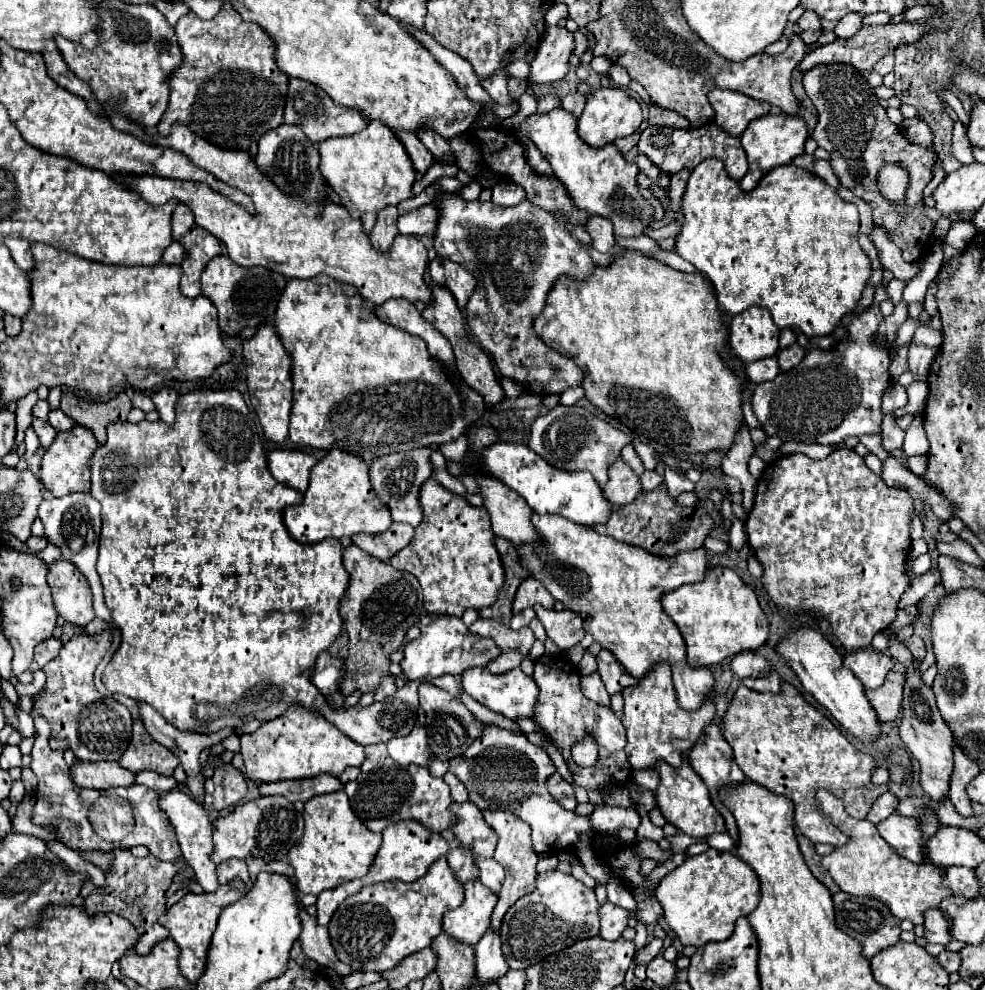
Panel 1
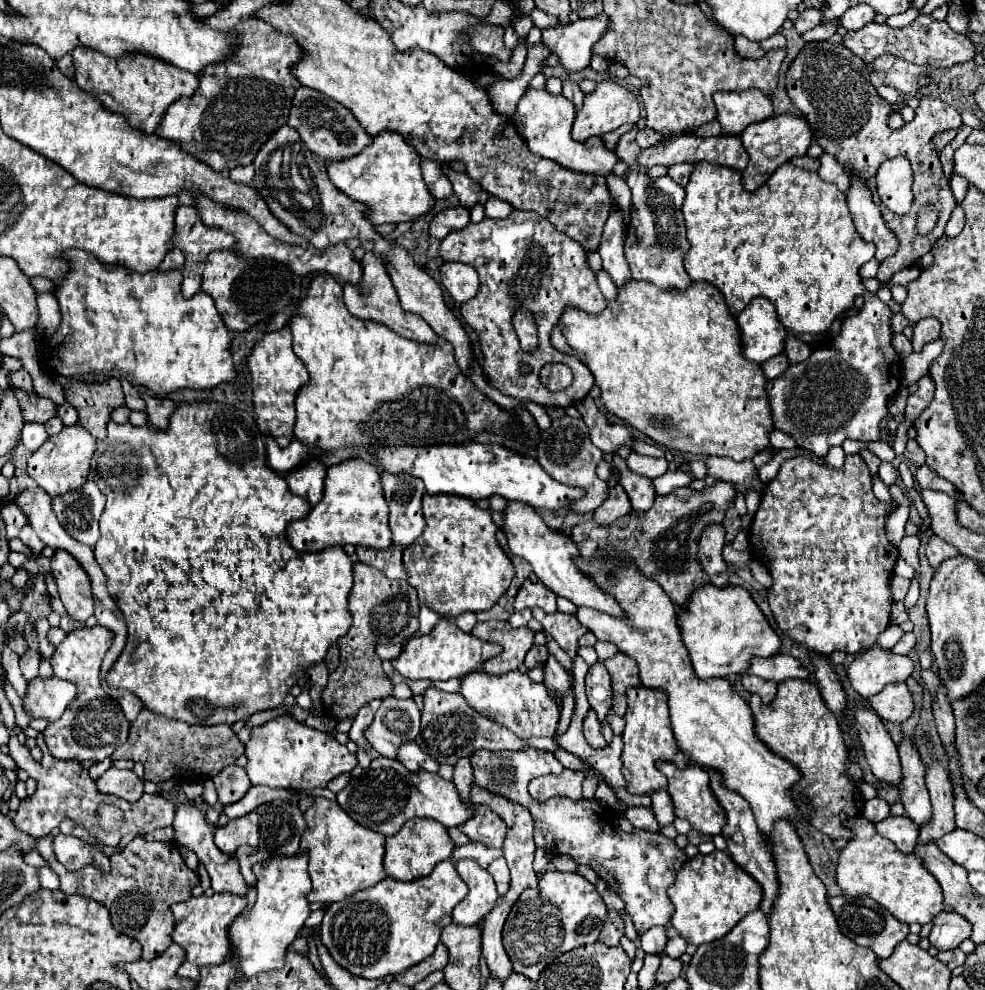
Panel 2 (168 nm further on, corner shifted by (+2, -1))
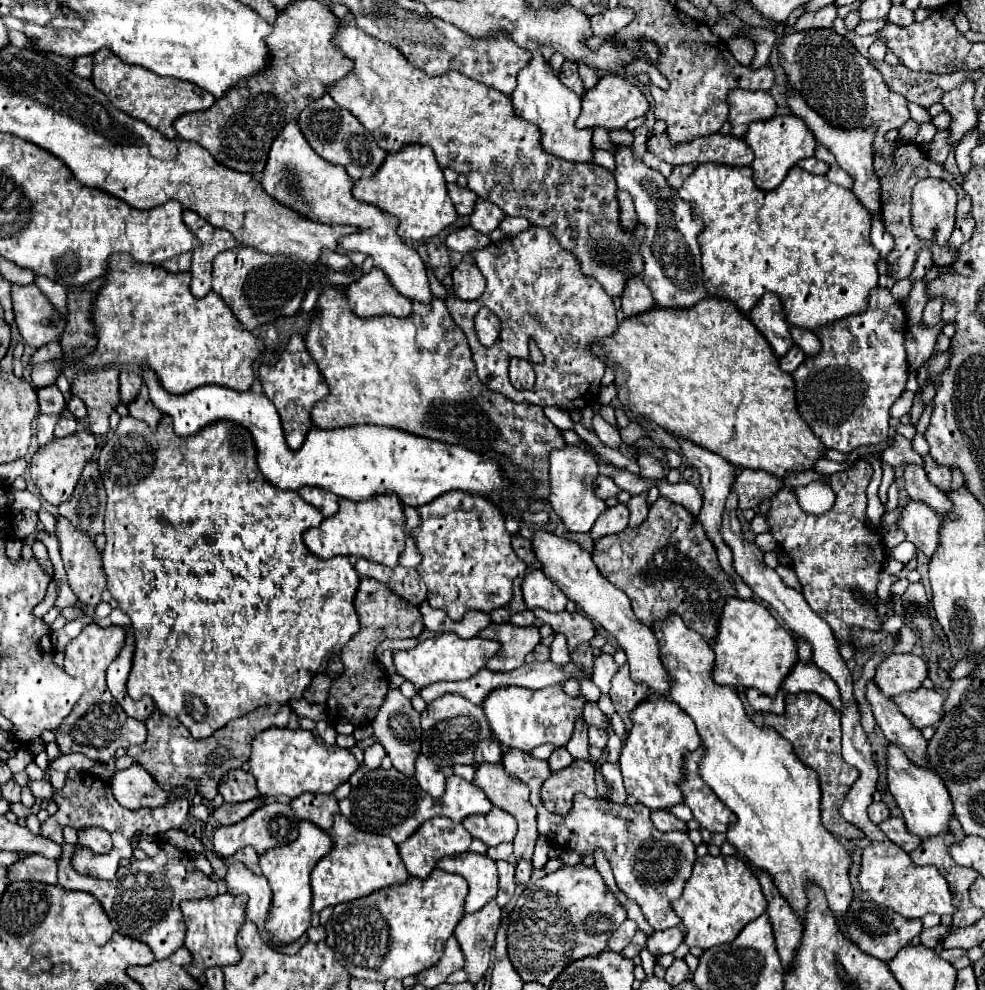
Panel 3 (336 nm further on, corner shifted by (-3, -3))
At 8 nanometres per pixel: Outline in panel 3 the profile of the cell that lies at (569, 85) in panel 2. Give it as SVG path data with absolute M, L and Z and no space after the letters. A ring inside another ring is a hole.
M564 61L564 65L562 65L562 71L558 73L558 77L560 77L560 81L568 87L568 89L572 89L578 97L582 97L584 95L584 83L582 83L582 79L578 77L578 69L576 69L576 63L574 61Z

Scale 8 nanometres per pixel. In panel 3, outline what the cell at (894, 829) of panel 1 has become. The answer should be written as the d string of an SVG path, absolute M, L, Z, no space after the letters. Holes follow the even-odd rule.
M890 817L890 819L882 821L878 827L886 833L886 837L888 837L892 843L900 845L906 853L914 851L914 849L920 845L920 841L922 841L922 839L918 839L918 835L912 835L912 833L906 829L904 819L900 819L900 817Z

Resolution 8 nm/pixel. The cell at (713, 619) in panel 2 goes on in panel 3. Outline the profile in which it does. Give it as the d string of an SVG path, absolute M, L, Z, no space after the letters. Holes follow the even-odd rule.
M732 597L724 605L724 613L718 621L718 631L712 641L716 655L712 679L718 685L732 687L756 687L762 693L774 697L782 685L782 679L794 667L796 641L792 635L770 615L766 605L756 599Z

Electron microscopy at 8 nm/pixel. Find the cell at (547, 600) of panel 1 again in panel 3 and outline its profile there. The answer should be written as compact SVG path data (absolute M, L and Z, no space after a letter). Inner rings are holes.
M538 569L538 571L530 571L524 581L522 581L522 593L524 593L524 601L528 605L528 609L546 609L552 613L564 611L566 609L566 595Z

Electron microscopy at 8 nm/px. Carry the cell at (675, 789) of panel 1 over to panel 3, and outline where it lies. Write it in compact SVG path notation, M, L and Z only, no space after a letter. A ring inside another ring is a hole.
M698 747L684 757L684 779L680 781L680 791L700 827L708 829L710 833L724 833L730 825L730 819L732 823L736 821L736 815L732 815L732 811L728 811L728 807L724 807L724 803L720 803L720 799L708 791L708 787L704 787L698 775L698 761L702 753L704 749Z

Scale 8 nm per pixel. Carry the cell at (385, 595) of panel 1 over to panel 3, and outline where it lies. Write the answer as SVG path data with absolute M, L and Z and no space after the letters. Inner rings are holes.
M370 577L360 579L354 605L360 617L360 631L344 645L340 653L344 663L344 673L332 681L326 709L328 709L328 719L332 723L352 723L358 727L370 723L376 717L390 687L390 681L374 655L374 649L384 639L418 639L424 631L424 621L416 605L410 605L392 589L388 589L384 583L378 583L376 579Z

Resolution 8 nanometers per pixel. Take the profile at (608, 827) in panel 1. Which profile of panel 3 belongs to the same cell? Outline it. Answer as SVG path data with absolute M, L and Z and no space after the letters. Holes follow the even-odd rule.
M666 809L664 811L652 811L650 817L652 817L654 827L664 831L664 833L668 833L668 831L686 831L686 825L680 819L676 819L674 815L670 815Z

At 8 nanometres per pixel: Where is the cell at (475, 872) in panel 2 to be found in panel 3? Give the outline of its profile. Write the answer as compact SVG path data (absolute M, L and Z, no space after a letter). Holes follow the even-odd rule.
M466 851L462 855L444 857L438 867L450 873L458 873L468 881L470 893L464 903L464 913L480 911L488 901L496 897L498 873L496 863L488 855L476 855Z

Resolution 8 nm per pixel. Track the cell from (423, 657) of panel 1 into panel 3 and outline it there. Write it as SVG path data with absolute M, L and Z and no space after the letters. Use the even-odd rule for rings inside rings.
M442 633L442 635L420 641L414 649L396 651L394 665L398 675L414 683L416 689L422 689L436 681L460 681L460 679L472 677L476 671L480 671L488 663L492 655L498 653L498 649L500 649L500 643L490 639L482 639L482 637L460 639L456 633Z

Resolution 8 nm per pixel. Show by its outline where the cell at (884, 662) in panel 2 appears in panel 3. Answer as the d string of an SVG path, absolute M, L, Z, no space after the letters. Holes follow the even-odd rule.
M892 653L884 657L876 667L874 683L878 685L882 695L894 697L902 691L918 689L926 677L928 677L928 669L922 657L916 657L912 653L906 655Z

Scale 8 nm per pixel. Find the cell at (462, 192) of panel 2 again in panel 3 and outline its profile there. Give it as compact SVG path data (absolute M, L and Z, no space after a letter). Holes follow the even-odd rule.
M478 197L474 203L474 211L470 213L470 225L482 233L494 231L498 227L500 219L504 217L504 213L498 207L496 207L496 213L492 213L492 209L494 209L494 203Z

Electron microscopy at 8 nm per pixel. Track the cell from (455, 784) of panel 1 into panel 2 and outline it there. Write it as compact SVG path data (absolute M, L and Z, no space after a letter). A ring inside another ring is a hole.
M461 757L457 761L453 783L455 783L461 799L463 801L469 801L469 789L473 785L473 769L471 769L471 759L469 757Z

